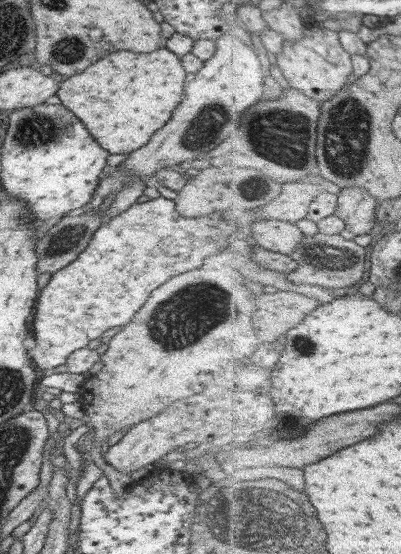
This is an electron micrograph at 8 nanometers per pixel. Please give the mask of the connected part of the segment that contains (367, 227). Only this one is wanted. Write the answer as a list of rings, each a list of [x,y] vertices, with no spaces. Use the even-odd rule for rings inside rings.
[[[362,188],[341,190],[335,212],[346,222],[346,229],[356,236],[372,234],[377,230],[376,208],[378,200]]]

